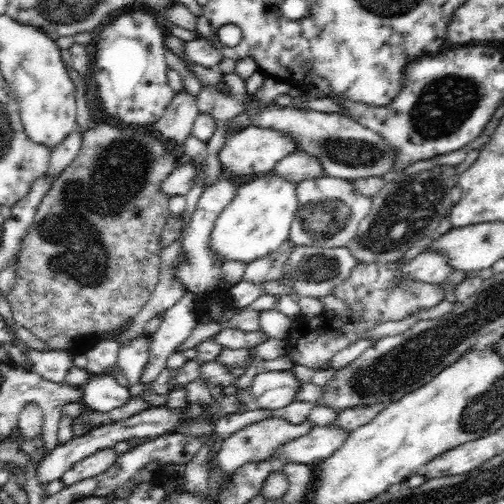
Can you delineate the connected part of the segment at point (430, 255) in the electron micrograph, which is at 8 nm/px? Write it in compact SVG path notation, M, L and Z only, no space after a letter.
M428 249L416 255L406 266L400 270L404 275L420 279L428 283L444 284L446 278L454 272L450 257L438 249Z

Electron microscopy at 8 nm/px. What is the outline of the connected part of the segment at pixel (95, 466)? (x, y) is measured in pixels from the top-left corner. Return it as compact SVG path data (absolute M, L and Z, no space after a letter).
M102 448L91 456L76 462L61 476L61 480L65 486L72 486L72 484L76 484L75 482L90 478L106 470L106 468L110 468L116 462L116 458L118 455L114 452L114 448Z

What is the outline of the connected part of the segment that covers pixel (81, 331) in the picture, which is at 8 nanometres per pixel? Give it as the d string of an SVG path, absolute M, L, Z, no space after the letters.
M112 120L93 122L84 133L80 154L61 172L38 205L34 225L24 239L21 257L17 259L14 280L6 295L15 326L30 330L34 336L46 341L52 350L68 348L72 353L80 352L82 348L80 342L94 340L94 334L120 331L144 308L146 302L150 300L150 294L154 292L160 266L159 236L162 228L166 226L167 216L170 215L168 195L162 193L160 186L176 168L176 162L180 157L180 152L172 148L170 143L162 142L156 133L154 128L146 125L124 125Z

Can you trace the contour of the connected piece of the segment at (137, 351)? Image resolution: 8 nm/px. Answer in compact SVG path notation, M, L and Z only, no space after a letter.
M144 332L138 339L118 351L117 362L120 365L120 372L126 376L130 385L138 384L140 373L149 357L148 344L150 344L150 335Z

